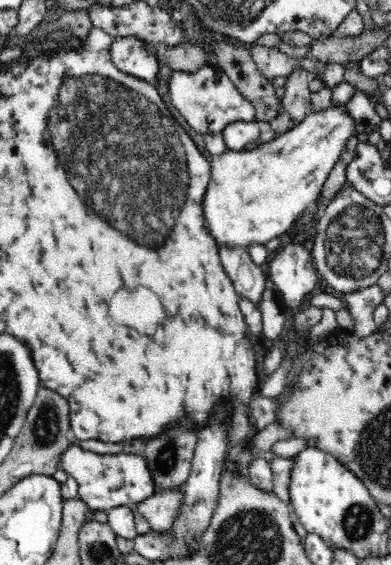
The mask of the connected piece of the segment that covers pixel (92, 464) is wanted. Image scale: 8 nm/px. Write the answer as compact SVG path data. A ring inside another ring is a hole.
M70 445L62 455L60 465L68 477L76 479L78 497L84 499L92 507L92 511L110 511L114 507L128 507L130 503L140 505L158 491L156 481L152 479L152 469L142 453L98 455L82 449L80 445Z

